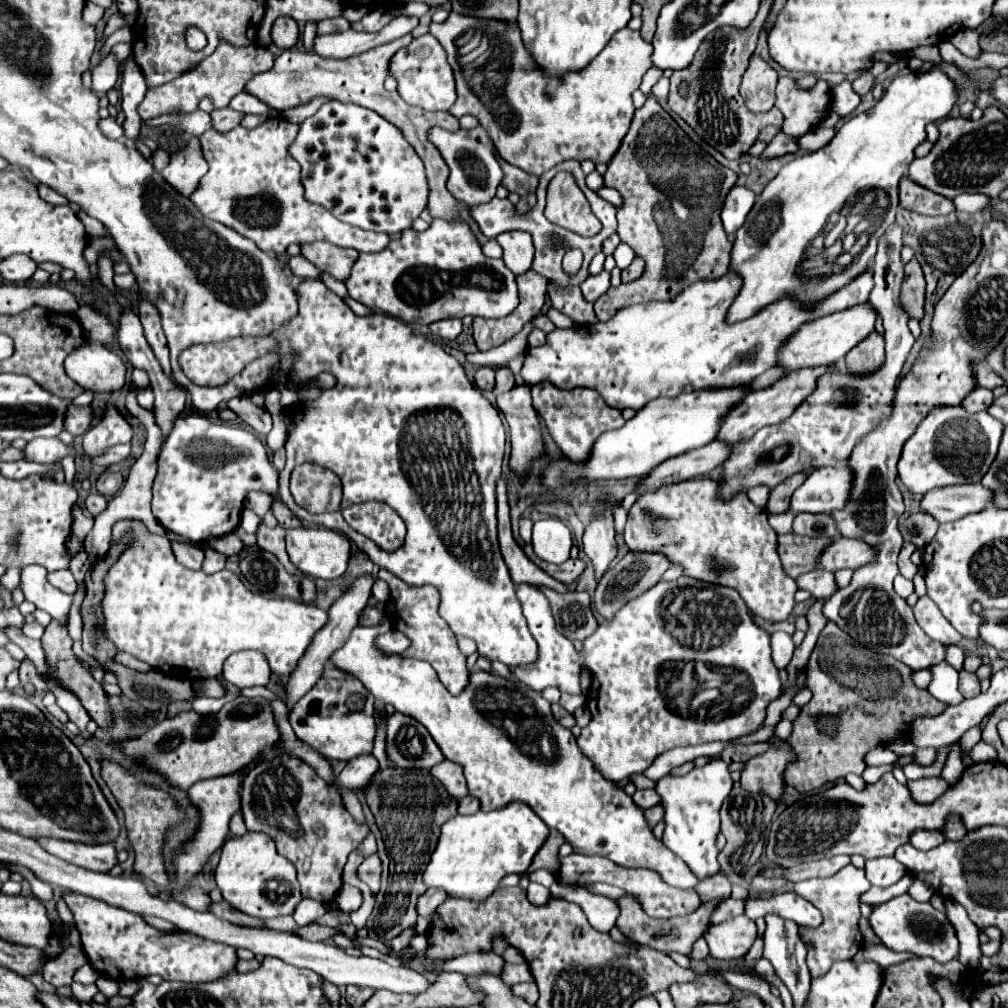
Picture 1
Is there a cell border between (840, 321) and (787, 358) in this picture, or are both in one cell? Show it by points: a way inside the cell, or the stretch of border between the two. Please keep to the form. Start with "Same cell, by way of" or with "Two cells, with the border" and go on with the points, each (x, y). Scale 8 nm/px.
Same cell, by way of (787, 351)

